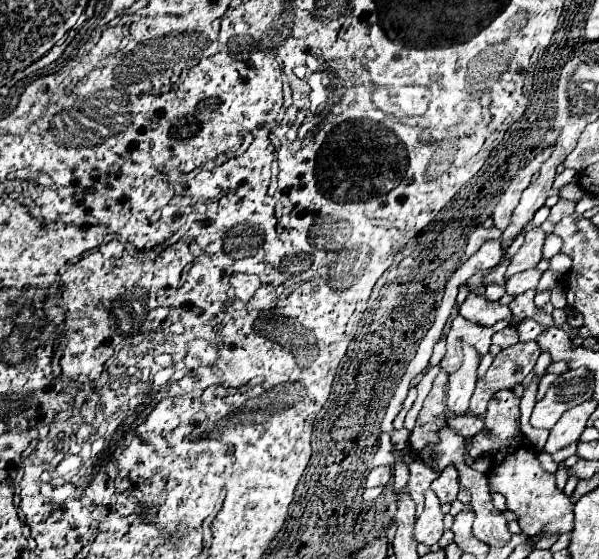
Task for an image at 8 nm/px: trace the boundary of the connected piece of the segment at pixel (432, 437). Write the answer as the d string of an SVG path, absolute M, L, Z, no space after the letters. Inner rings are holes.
M440 371L440 375L434 379L434 385L424 399L424 407L418 413L416 427L410 433L410 447L412 453L420 453L426 445L436 443L440 427L446 427L446 387L448 373Z

